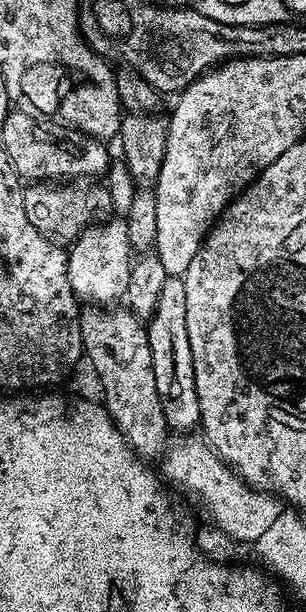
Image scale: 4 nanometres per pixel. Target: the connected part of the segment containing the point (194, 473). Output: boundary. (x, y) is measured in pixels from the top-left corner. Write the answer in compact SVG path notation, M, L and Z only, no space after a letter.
M197 438L186 439L175 447L173 444L165 452L164 460L166 459L166 467L170 470L171 481L180 490L187 491L228 538L253 545L271 527L272 521L282 515L283 500L273 493L257 490L249 483L242 482L205 438Z

